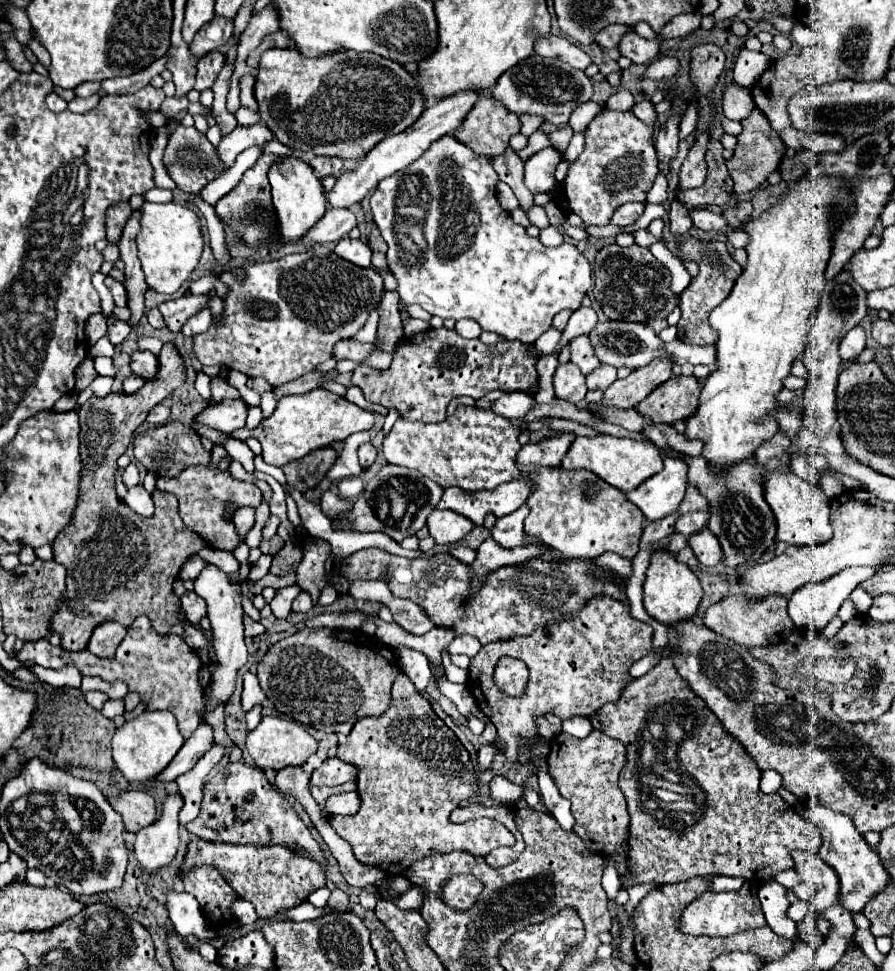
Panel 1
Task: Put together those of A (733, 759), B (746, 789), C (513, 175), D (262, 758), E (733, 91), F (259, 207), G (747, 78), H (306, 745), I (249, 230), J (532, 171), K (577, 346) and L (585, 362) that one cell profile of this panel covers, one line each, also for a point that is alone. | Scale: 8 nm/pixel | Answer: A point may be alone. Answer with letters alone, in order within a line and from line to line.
A B
C
D H
E
F I
G
J
K L

